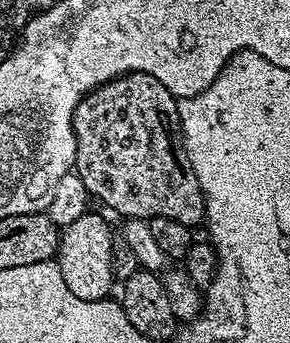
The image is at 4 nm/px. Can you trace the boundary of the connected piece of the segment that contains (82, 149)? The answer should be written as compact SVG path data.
M130 72L122 74L119 78L113 78L111 82L105 82L102 86L97 86L95 90L91 90L85 98L80 100L80 104L74 110L74 139L76 140L76 156L74 157L74 170L80 176L80 180L84 180L84 188L90 193L91 199L103 202L110 210L122 214L123 219L127 218L175 218L180 220L180 224L194 228L198 222L201 223L204 218L203 211L186 210L186 185L194 182L194 173L189 162L180 160L182 149L182 125L176 120L176 99L172 92L168 92L168 88L164 88L164 84L160 84L160 80L156 80L156 76L148 76L144 72Z

